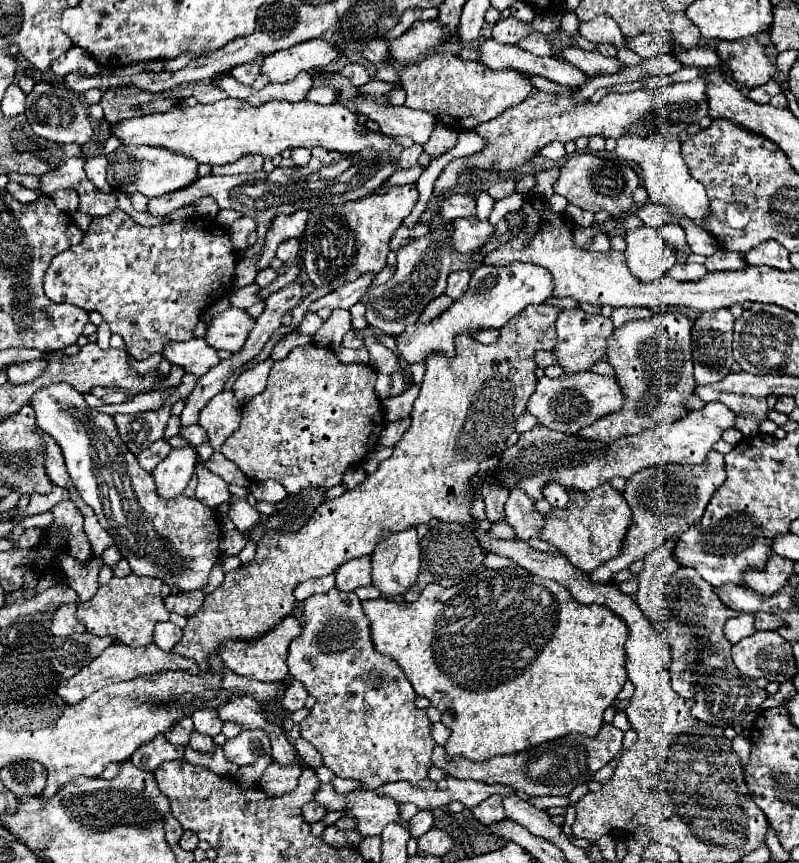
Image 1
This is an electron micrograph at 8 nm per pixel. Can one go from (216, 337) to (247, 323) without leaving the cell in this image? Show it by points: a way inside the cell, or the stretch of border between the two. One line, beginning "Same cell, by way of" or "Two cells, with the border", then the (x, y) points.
Same cell, by way of (219, 324)

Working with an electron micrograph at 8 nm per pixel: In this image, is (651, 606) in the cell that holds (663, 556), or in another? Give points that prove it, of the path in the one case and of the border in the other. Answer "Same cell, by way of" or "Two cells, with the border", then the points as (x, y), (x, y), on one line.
Same cell, by way of (659, 580)

